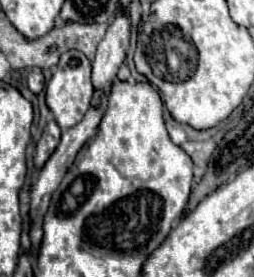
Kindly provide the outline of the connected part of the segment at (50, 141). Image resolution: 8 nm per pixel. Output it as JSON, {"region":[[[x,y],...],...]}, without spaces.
{"region":[[[50,121],[50,123],[46,125],[46,129],[44,129],[44,133],[42,133],[40,141],[38,141],[38,145],[36,145],[36,157],[34,157],[34,169],[36,169],[36,171],[42,169],[42,165],[50,159],[50,155],[52,155],[54,149],[58,147],[60,135],[62,135],[62,131],[60,131],[58,123],[56,123],[56,121]]]}

